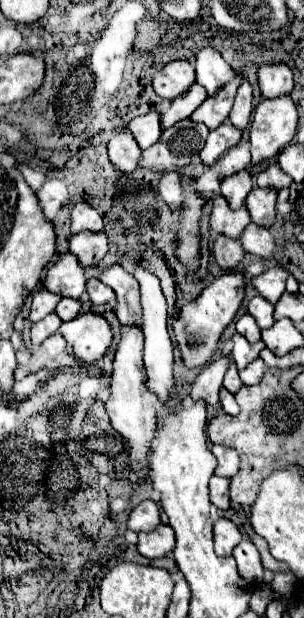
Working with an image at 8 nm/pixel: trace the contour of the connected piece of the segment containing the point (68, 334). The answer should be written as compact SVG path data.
M79 314L75 320L63 322L59 332L67 340L69 352L87 364L105 356L113 342L113 332L101 314Z

